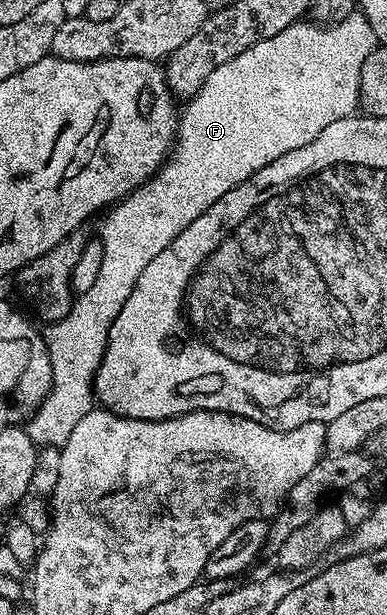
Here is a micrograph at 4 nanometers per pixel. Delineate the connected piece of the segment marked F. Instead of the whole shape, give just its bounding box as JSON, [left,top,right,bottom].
[24,19,338,447]

